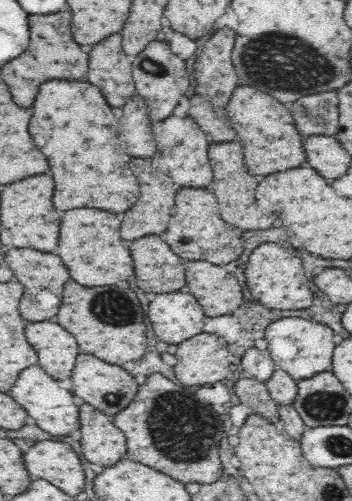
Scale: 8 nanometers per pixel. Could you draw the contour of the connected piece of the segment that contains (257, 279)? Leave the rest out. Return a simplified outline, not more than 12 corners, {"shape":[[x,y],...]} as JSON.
{"shape":[[277,243],[251,253],[251,299],[281,311],[311,307],[301,259]]}

